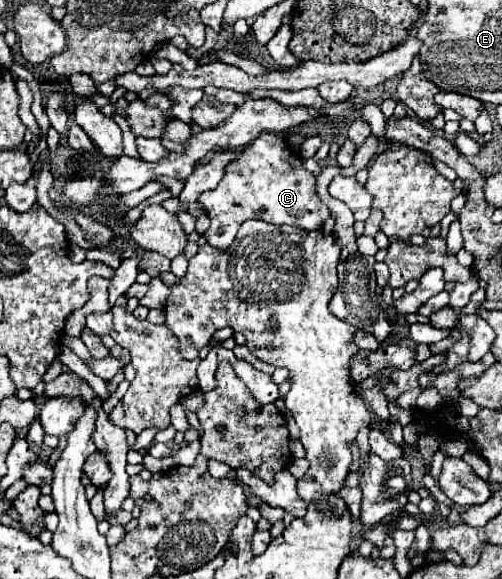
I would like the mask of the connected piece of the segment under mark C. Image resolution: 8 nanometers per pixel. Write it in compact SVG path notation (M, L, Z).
M259 134L251 146L241 150L237 162L229 166L219 186L199 196L197 202L205 206L211 220L211 226L203 234L207 244L227 250L239 226L249 218L277 226L289 224L303 230L317 230L331 216L329 208L317 196L315 176L303 166L299 154L293 148L287 148L287 144L287 138L281 134Z

